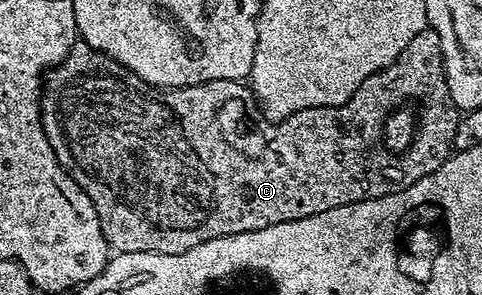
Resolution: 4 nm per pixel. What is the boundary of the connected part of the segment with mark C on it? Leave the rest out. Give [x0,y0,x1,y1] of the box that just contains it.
[40,27,461,255]

